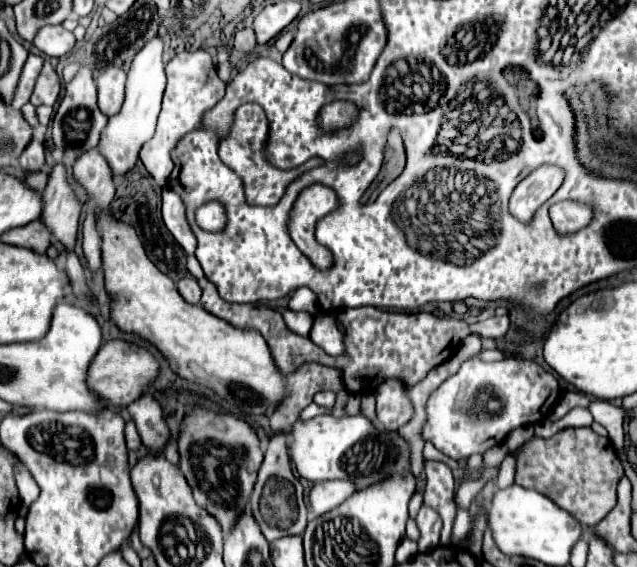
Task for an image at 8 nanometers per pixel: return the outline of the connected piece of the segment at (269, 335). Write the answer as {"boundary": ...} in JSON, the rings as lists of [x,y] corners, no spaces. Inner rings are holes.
{"boundary":[[[200,278],[198,282],[202,286],[202,300],[200,300],[202,308],[206,308],[210,314],[214,314],[214,316],[218,316],[218,318],[222,318],[222,320],[238,326],[238,328],[254,328],[254,330],[258,330],[264,336],[264,340],[268,342],[268,346],[270,346],[270,350],[274,354],[274,360],[276,360],[276,364],[278,364],[278,368],[280,368],[282,374],[294,372],[304,362],[322,362],[322,364],[328,364],[326,352],[322,348],[318,348],[310,338],[304,338],[304,336],[298,336],[298,334],[290,332],[286,328],[280,312],[270,310],[266,306],[258,306],[258,304],[256,306],[252,306],[252,304],[230,304],[230,302],[226,302],[226,300],[220,298],[218,290],[214,288],[214,284],[210,280]]]}

